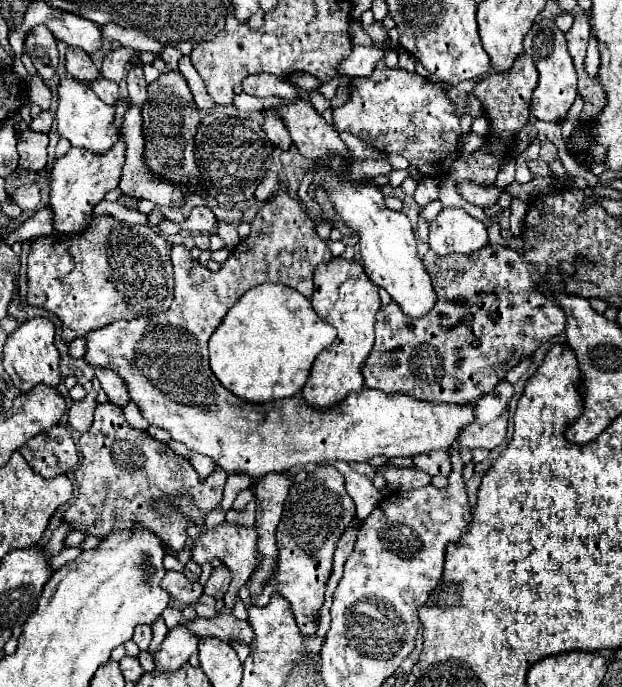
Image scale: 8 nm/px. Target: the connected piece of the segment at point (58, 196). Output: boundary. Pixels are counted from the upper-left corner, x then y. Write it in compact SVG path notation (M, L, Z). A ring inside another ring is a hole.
M118 140L106 154L96 156L88 150L74 150L76 154L68 152L60 160L54 162L50 170L50 210L54 222L54 236L72 236L80 234L88 228L92 220L92 210L98 202L104 200L106 192L114 190L120 182L120 170L124 166L124 140Z

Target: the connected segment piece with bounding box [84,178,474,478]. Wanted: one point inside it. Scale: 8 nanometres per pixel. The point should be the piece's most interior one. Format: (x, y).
(163, 359)

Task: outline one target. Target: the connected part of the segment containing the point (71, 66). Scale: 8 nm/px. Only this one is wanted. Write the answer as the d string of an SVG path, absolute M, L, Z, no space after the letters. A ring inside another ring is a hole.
M68 46L68 50L66 50L66 70L76 80L86 82L86 84L98 80L98 76L100 76L100 72L98 72L96 64L92 62L92 58L84 50L74 48L74 46Z

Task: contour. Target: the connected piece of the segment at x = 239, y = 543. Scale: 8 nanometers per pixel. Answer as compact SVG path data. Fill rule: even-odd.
M220 524L220 526L214 526L210 530L204 530L196 540L194 540L194 546L192 546L192 560L196 564L206 564L206 562L212 562L214 558L218 558L230 572L232 572L232 582L230 582L230 588L224 596L224 602L226 602L226 608L234 608L236 600L240 598L238 592L241 588L244 588L250 577L252 576L257 564L257 547L256 547L257 533L254 527L238 526L238 524Z

